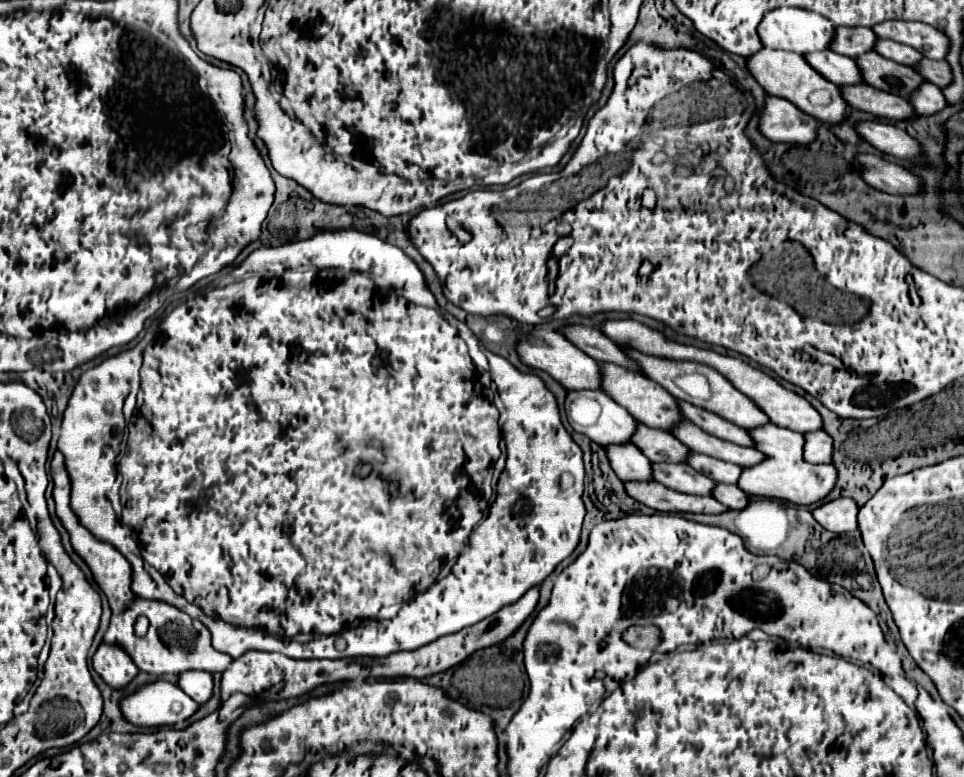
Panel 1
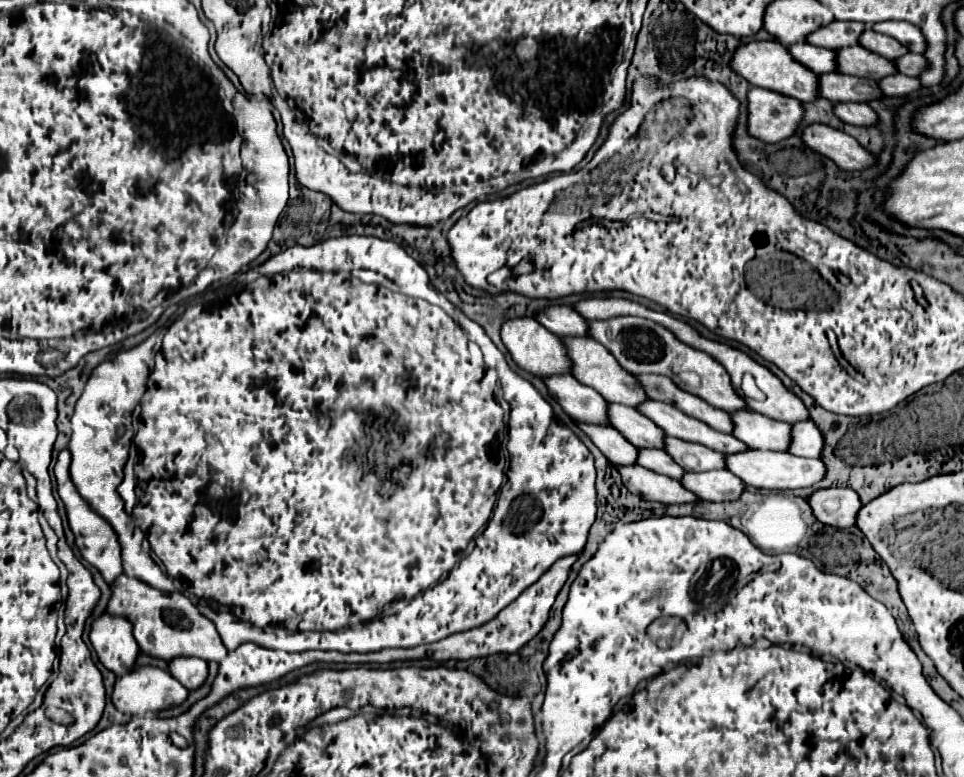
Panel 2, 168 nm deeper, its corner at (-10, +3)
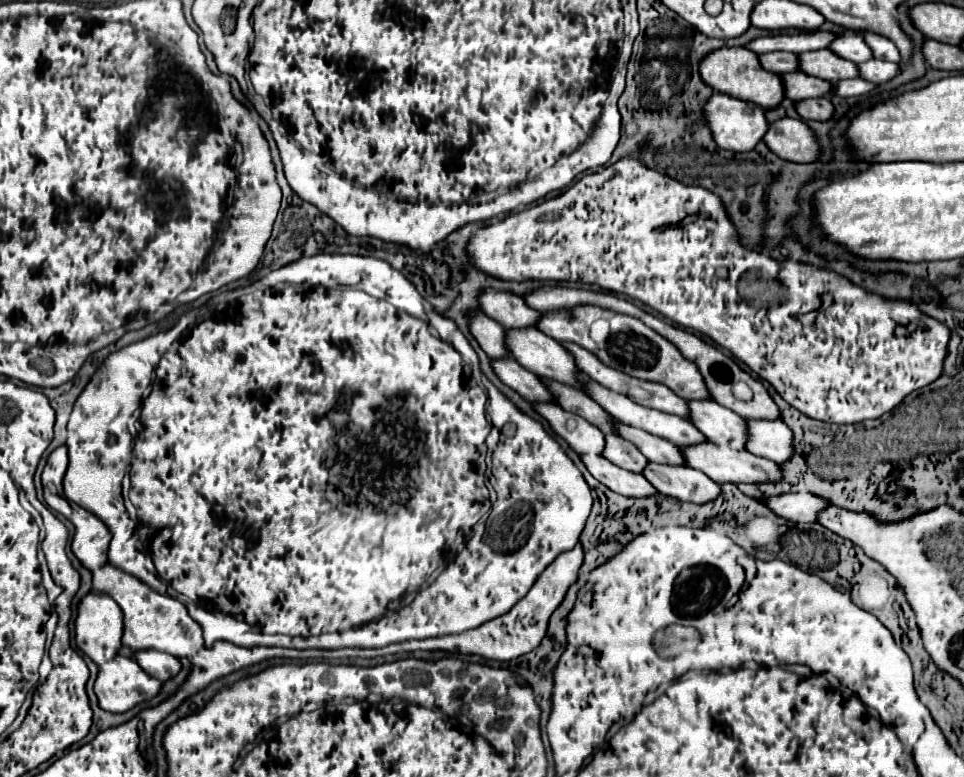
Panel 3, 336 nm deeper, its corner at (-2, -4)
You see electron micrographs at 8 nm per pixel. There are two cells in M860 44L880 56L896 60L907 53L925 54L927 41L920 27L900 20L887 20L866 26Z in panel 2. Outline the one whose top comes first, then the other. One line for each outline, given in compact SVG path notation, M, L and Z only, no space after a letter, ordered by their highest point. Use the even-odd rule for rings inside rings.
M900 20L879 21L872 25L876 33L882 33L903 42L910 53L925 54L927 51L927 41L920 27Z
M868 25L866 26L866 32L862 33L860 44L865 49L890 58L890 60L900 59L903 55L910 52L909 48L903 45L903 42L897 41L897 39L889 35L876 33L872 26Z

